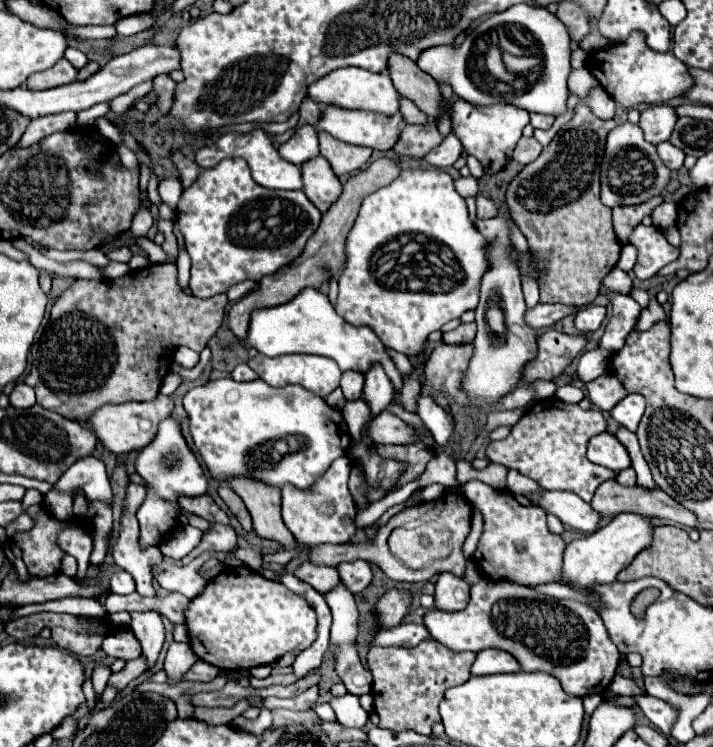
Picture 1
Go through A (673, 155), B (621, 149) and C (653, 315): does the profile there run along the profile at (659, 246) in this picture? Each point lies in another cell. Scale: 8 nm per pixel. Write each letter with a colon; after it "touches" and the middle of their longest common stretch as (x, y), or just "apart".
A: apart
B: apart
C: apart

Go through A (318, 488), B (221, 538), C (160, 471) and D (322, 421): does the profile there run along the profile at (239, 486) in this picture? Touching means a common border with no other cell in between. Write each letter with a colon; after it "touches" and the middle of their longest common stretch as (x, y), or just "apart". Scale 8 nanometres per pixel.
A: touches (283, 519)
B: apart
C: apart
D: touches (253, 479)

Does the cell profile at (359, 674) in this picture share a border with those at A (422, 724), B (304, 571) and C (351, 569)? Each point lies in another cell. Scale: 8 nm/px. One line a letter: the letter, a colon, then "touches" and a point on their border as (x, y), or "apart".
A: touches (372, 678)
B: touches (331, 587)
C: touches (347, 587)

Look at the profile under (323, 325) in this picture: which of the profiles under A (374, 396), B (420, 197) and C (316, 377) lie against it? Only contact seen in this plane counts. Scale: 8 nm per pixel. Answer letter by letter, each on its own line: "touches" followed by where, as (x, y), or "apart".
A: touches (385, 374)
B: touches (360, 325)
C: touches (305, 354)

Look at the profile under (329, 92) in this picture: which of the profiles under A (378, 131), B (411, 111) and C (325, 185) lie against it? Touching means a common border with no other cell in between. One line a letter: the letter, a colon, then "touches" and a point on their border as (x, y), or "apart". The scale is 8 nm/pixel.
A: touches (360, 109)
B: touches (398, 104)
C: apart

